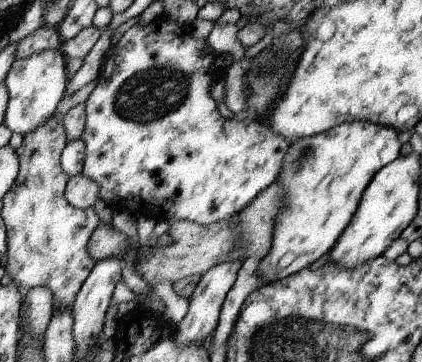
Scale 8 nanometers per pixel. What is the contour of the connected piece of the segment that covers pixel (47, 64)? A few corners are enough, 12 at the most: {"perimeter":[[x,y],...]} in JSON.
{"perimeter":[[56,48],[14,61],[3,123],[26,135],[62,100],[68,62]]}

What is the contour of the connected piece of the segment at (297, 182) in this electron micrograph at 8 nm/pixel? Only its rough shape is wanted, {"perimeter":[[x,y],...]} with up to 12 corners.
{"perimeter":[[346,122],[289,144],[264,286],[333,249],[374,175],[388,126]]}

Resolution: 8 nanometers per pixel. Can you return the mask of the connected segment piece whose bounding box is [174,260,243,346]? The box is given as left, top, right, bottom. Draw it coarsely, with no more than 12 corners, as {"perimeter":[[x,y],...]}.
{"perimeter":[[242,260],[200,275],[176,344],[203,346]]}

